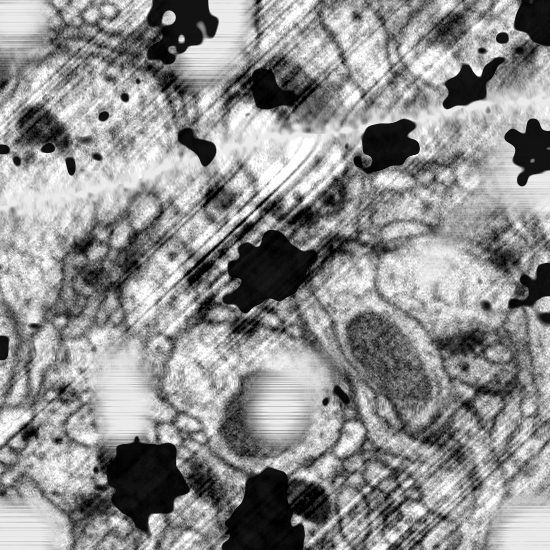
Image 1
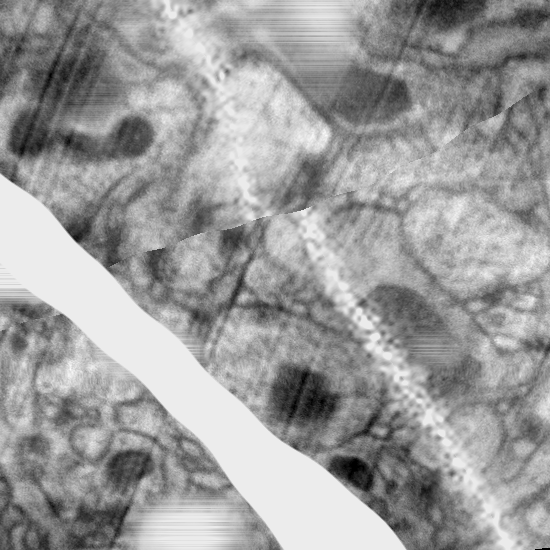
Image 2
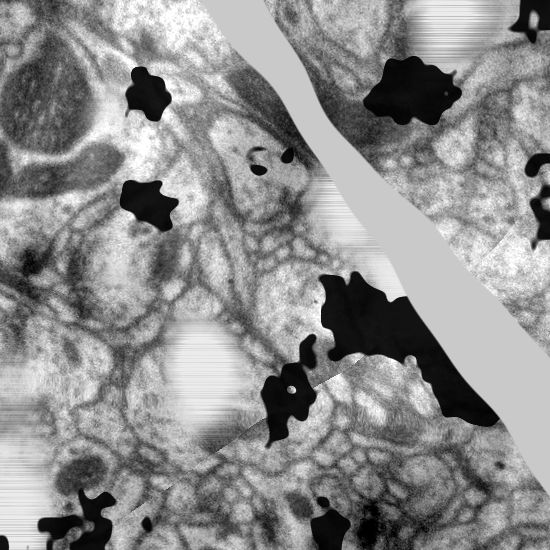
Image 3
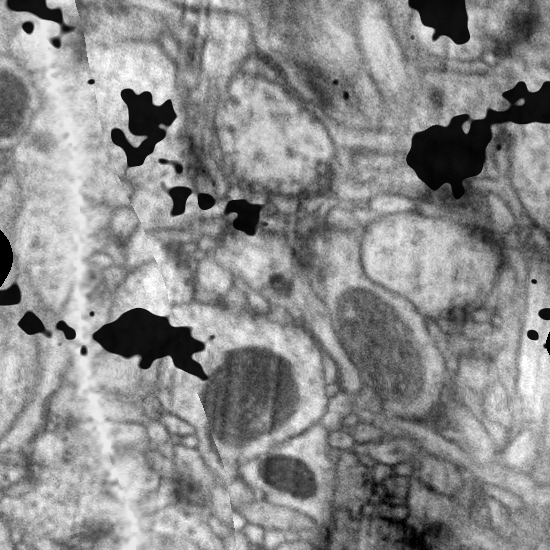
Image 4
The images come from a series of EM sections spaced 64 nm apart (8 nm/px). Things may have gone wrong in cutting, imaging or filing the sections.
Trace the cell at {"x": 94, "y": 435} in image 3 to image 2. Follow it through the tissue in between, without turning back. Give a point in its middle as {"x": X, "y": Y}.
{"x": 146, "y": 416}

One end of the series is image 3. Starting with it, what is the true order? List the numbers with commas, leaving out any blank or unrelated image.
3, 2, 1, 4

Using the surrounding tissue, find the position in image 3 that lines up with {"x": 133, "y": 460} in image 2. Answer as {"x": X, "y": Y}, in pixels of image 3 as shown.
{"x": 81, "y": 471}

